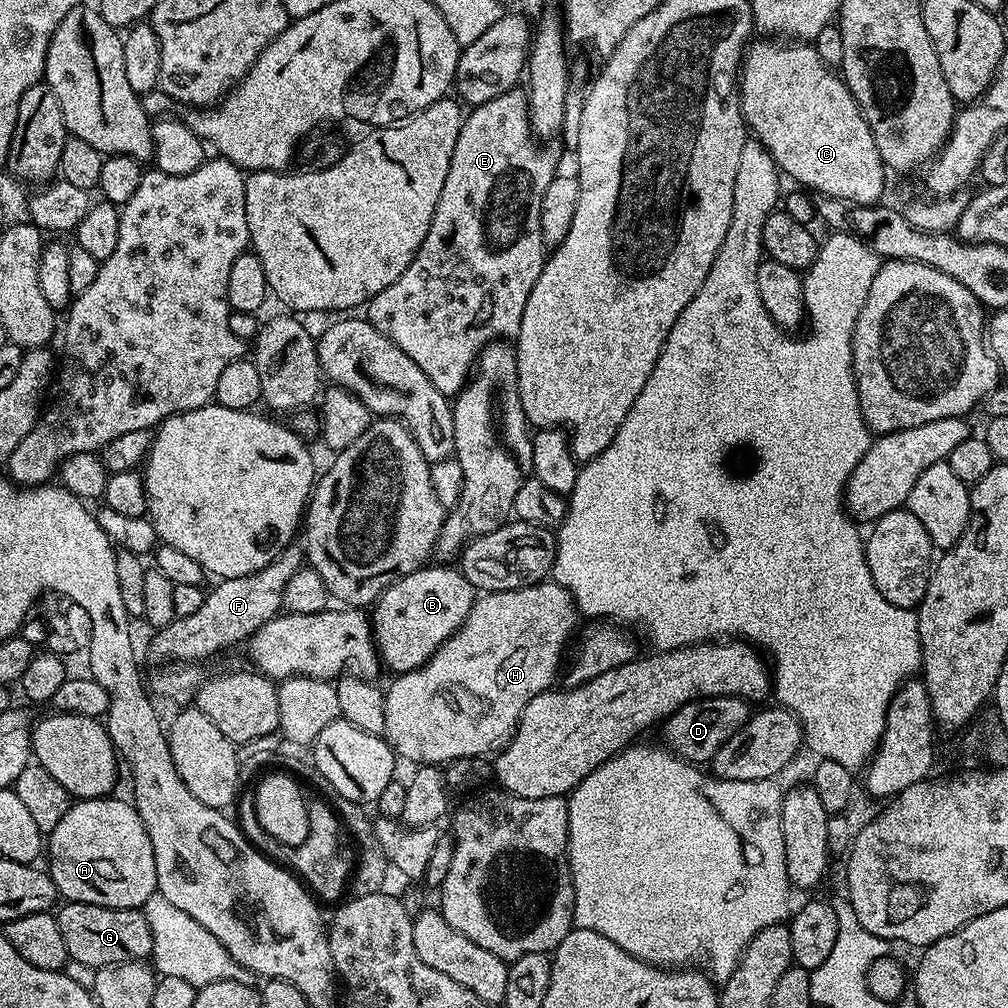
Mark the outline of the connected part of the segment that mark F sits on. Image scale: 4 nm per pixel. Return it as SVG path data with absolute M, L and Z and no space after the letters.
M289 546L262 570L242 578L220 580L213 592L204 597L202 607L194 614L177 616L170 626L159 629L152 640L152 656L157 662L201 662L207 656L224 652L235 644L251 640L262 625L273 620L282 608L282 590L294 570L305 567L303 547Z

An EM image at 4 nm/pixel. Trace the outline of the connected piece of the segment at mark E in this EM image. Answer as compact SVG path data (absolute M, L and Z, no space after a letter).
M523 91L490 98L490 102L477 104L469 112L472 113L464 116L458 142L454 142L450 170L418 254L398 282L386 286L366 305L366 319L406 350L418 362L418 370L449 398L464 389L483 348L501 338L514 338L520 332L526 298L530 298L546 259L542 230L536 226L542 214L542 194L558 175L555 154L536 145L537 137L528 122L528 98Z

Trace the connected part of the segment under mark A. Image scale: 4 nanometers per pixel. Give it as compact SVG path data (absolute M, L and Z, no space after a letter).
M111 795L99 796L93 800L76 800L67 810L66 814L62 814L62 822L58 822L58 826L54 826L54 830L47 833L46 836L46 860L48 856L48 865L46 871L52 877L57 893L65 901L73 904L93 904L94 906L106 906L107 908L138 908L143 909L144 903L151 896L157 895L156 890L156 867L154 866L154 846L150 846L150 834L146 834L146 826L142 826L142 818L136 812L135 804L124 800L112 800Z

